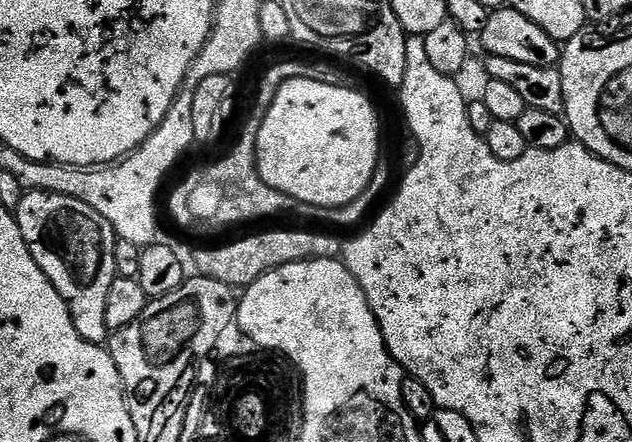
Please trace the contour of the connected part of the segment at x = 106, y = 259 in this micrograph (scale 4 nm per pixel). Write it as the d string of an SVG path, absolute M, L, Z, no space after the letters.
M43 190L23 193L16 217L20 232L32 252L32 260L40 264L44 276L48 276L56 292L60 292L68 304L76 332L93 346L103 345L112 333L108 319L104 317L108 288L112 288L112 280L118 277L114 253L119 237L112 224L108 224L96 208L88 208L84 200Z

